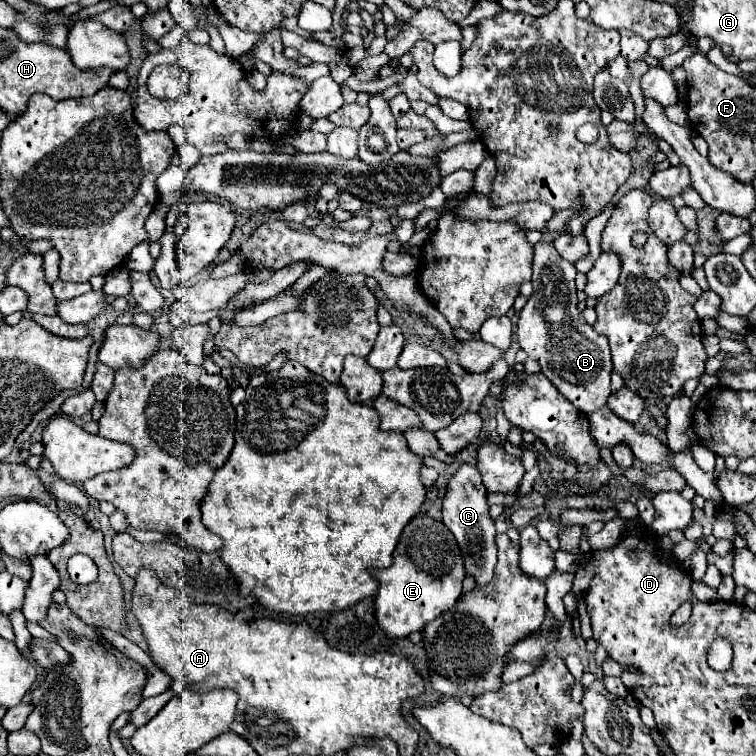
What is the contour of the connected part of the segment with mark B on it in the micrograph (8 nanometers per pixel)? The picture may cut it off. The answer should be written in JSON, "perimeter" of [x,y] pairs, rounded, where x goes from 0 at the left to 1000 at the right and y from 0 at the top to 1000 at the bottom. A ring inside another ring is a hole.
{"perimeter":[[[726,320],[708,323],[708,341],[705,341],[705,389],[700,392],[700,399],[687,413],[684,426],[684,452],[697,466],[700,474],[710,476],[716,484],[716,492],[731,505],[731,511],[769,545],[784,545],[795,537],[800,537],[803,524],[808,521],[806,497],[811,492],[808,484],[808,463],[803,455],[803,447],[790,442],[771,421],[771,415],[763,410],[763,381],[761,381],[761,352],[739,339],[739,333]]]}

